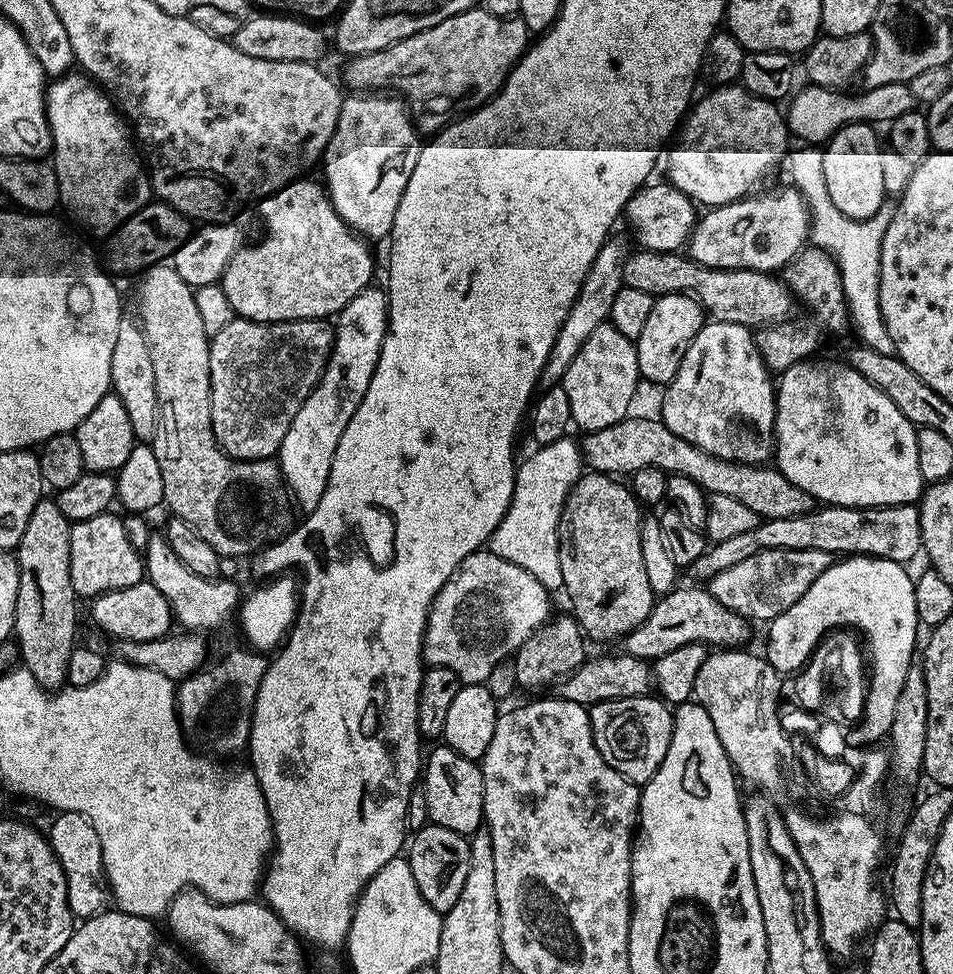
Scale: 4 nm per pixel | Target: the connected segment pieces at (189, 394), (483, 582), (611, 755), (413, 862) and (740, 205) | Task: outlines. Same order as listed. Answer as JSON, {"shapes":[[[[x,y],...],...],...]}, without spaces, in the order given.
{"shapes":[[[[168,262],[153,264],[151,268],[145,268],[139,280],[140,285],[136,288],[136,304],[140,307],[138,323],[140,329],[144,331],[144,337],[148,343],[150,362],[154,362],[154,386],[158,390],[158,406],[160,407],[160,429],[158,430],[156,439],[151,441],[150,447],[156,451],[158,466],[162,466],[163,503],[166,505],[166,508],[168,504],[169,513],[172,516],[182,518],[182,522],[190,522],[190,526],[194,526],[194,530],[198,530],[198,534],[202,534],[202,538],[206,538],[206,542],[210,542],[210,546],[214,546],[214,550],[221,558],[228,558],[228,556],[251,557],[259,552],[260,549],[267,548],[274,541],[281,540],[283,536],[287,536],[293,527],[294,520],[288,517],[290,493],[285,485],[284,475],[281,474],[279,463],[275,459],[233,460],[231,456],[227,456],[222,451],[219,442],[214,438],[212,419],[210,418],[210,350],[208,349],[210,334],[202,326],[202,317],[198,315],[198,302],[196,301],[194,289],[186,282],[182,282],[181,276],[178,275],[178,270],[174,270],[171,263]]],[[[481,550],[470,554],[460,563],[460,571],[455,572],[442,586],[442,590],[432,600],[432,609],[428,611],[428,625],[424,631],[424,662],[428,666],[446,666],[458,674],[464,684],[483,684],[491,681],[492,671],[511,657],[544,624],[548,623],[553,611],[549,589],[526,574],[522,566],[498,558],[491,550]]],[[[649,694],[638,698],[618,698],[591,705],[588,717],[592,727],[594,746],[618,774],[633,784],[643,786],[662,766],[666,750],[670,750],[673,709],[663,699]]],[[[428,822],[424,828],[414,832],[407,845],[406,863],[410,870],[414,870],[414,882],[418,882],[422,898],[426,898],[426,902],[436,912],[448,912],[450,906],[458,902],[458,894],[462,894],[462,886],[466,883],[466,870],[470,867],[468,841],[469,837],[461,836],[454,830],[446,830],[446,826]]],[[[793,186],[756,195],[708,208],[705,216],[703,213],[697,219],[688,239],[686,252],[690,259],[703,268],[741,268],[769,274],[787,268],[810,240],[807,204]]]]}

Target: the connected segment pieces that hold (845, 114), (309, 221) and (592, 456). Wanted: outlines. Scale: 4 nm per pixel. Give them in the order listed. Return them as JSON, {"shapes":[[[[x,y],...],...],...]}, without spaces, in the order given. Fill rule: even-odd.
{"shapes":[[[[898,82],[864,88],[857,96],[843,96],[845,94],[843,91],[815,86],[804,86],[804,89],[798,92],[787,101],[788,131],[795,139],[797,136],[800,139],[798,141],[807,142],[812,146],[823,145],[828,137],[834,135],[844,124],[877,122],[876,120],[890,122],[917,107],[917,102],[910,94],[907,84]]],[[[297,178],[286,187],[259,201],[260,216],[264,219],[264,237],[257,244],[242,246],[230,258],[220,287],[237,317],[258,322],[283,320],[322,320],[335,317],[372,280],[372,252],[369,241],[352,231],[334,210],[328,193],[319,183]]],[[[629,415],[627,418],[614,422],[614,426],[606,426],[597,432],[587,433],[582,440],[582,460],[593,472],[603,472],[604,475],[613,478],[628,478],[632,473],[643,468],[658,468],[665,474],[682,476],[698,482],[700,488],[708,494],[726,494],[730,498],[742,502],[746,510],[754,510],[754,514],[761,520],[773,520],[774,518],[798,518],[798,514],[813,512],[818,502],[802,486],[794,486],[786,474],[782,474],[775,466],[764,464],[739,464],[733,460],[723,460],[690,442],[686,438],[678,438],[674,430],[664,425],[663,419],[651,420],[648,416]]]]}

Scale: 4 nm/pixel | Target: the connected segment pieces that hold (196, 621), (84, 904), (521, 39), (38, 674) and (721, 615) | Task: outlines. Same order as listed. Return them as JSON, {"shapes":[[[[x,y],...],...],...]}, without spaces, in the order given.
{"shapes":[[[[160,534],[150,536],[142,555],[146,579],[154,586],[158,586],[158,590],[162,590],[166,602],[170,602],[172,607],[175,623],[181,629],[220,628],[231,616],[233,619],[234,613],[241,603],[242,592],[239,592],[230,581],[224,580],[225,578],[207,580],[194,574],[194,570],[186,570],[186,566],[182,566],[182,562],[178,558],[178,554],[174,554],[174,550],[170,550],[170,546]]],[[[60,812],[57,817],[57,820],[52,824],[52,829],[47,829],[46,835],[49,844],[52,845],[54,854],[58,858],[58,862],[62,866],[62,870],[66,874],[68,905],[73,917],[87,918],[95,916],[102,908],[102,904],[100,904],[100,884],[102,888],[102,877],[104,876],[104,859],[102,858],[102,850],[98,842],[98,834],[94,830],[92,823],[82,814],[77,812]]],[[[477,6],[454,14],[438,22],[438,26],[430,26],[410,38],[402,38],[382,50],[351,57],[344,68],[343,83],[348,83],[352,90],[391,90],[403,99],[416,131],[435,134],[447,128],[453,120],[492,99],[504,84],[508,71],[524,55],[529,43],[528,27],[519,15],[499,16],[483,6]]],[[[42,498],[26,522],[26,534],[22,534],[19,546],[14,549],[18,566],[18,602],[16,603],[16,626],[14,644],[18,649],[22,667],[34,674],[36,684],[45,690],[59,690],[65,687],[68,678],[68,663],[76,640],[76,603],[78,597],[74,586],[70,586],[70,530],[72,524],[58,510],[55,499]]],[[[677,586],[659,597],[652,605],[646,622],[623,636],[622,651],[634,658],[655,662],[662,658],[662,654],[670,654],[670,650],[678,650],[678,646],[687,644],[723,646],[725,649],[747,645],[744,643],[748,640],[749,621],[734,610],[722,606],[722,602],[711,596],[707,587],[696,587],[700,588]]]]}

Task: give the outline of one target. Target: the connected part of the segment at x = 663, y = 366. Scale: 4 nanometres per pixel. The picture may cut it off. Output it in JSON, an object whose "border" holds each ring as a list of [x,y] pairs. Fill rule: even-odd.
{"border":[[[671,292],[653,299],[650,319],[642,334],[635,340],[638,354],[638,370],[641,381],[659,386],[667,386],[674,374],[678,374],[678,366],[682,366],[682,358],[686,358],[686,350],[690,350],[690,342],[700,333],[706,323],[706,313],[694,297],[681,292]]]}

